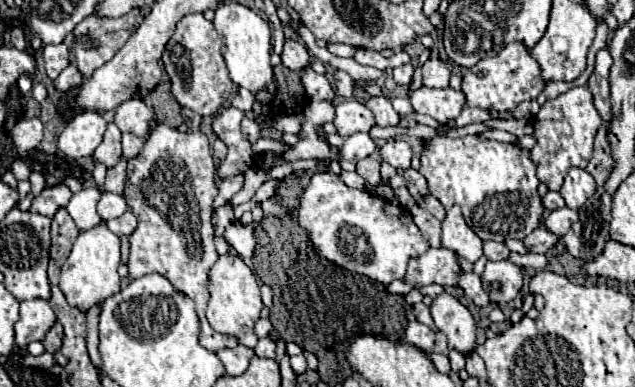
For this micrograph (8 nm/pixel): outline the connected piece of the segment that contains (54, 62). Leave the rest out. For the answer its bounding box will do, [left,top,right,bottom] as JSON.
[42,44,70,80]

